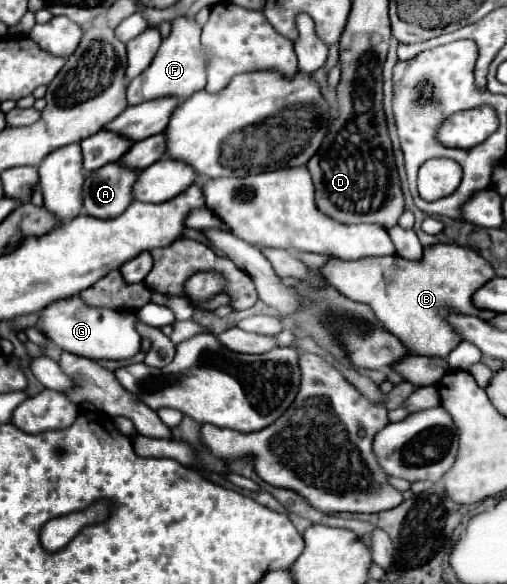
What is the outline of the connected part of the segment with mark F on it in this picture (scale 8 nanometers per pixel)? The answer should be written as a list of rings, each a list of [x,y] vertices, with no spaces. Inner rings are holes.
[[[177,16],[175,20],[171,20],[171,34],[161,42],[157,56],[153,58],[153,64],[127,86],[127,104],[137,106],[145,100],[155,100],[163,96],[177,96],[179,100],[187,100],[191,94],[203,90],[207,82],[205,78],[207,56],[199,36],[201,26],[197,24],[195,18]]]

